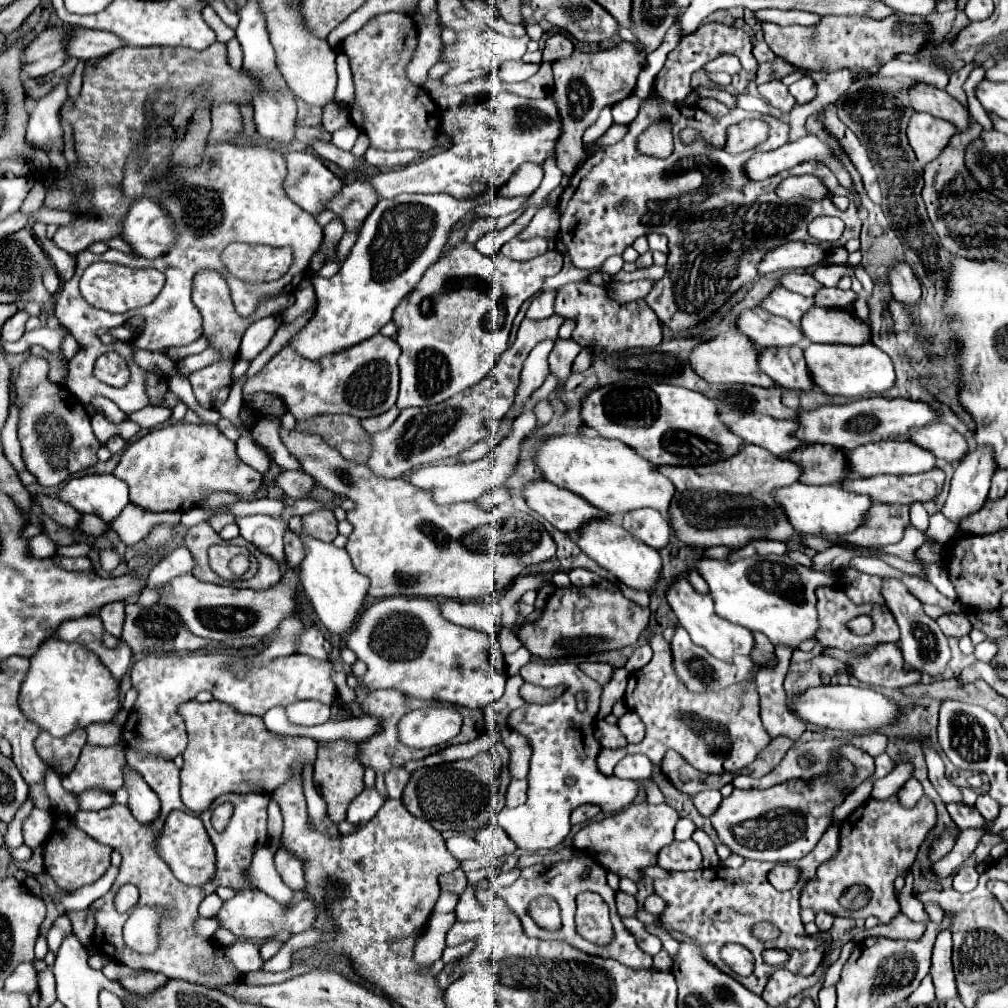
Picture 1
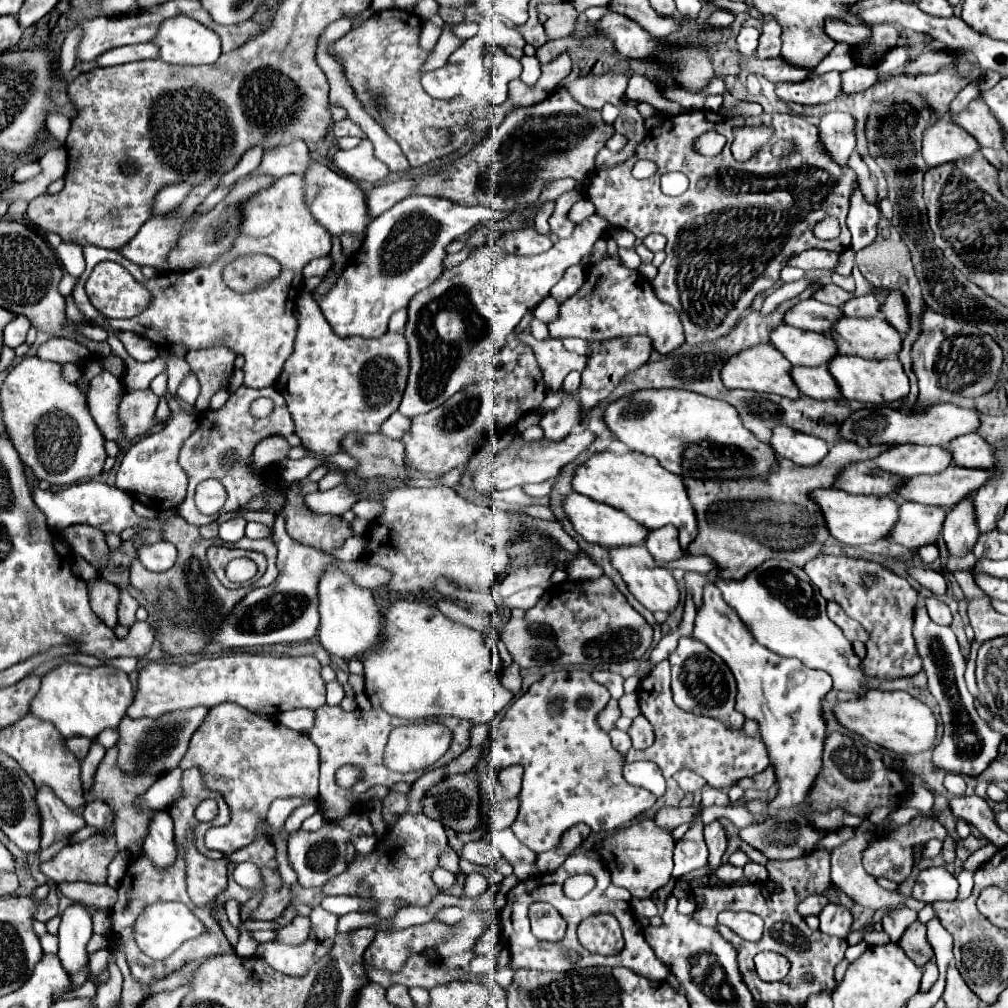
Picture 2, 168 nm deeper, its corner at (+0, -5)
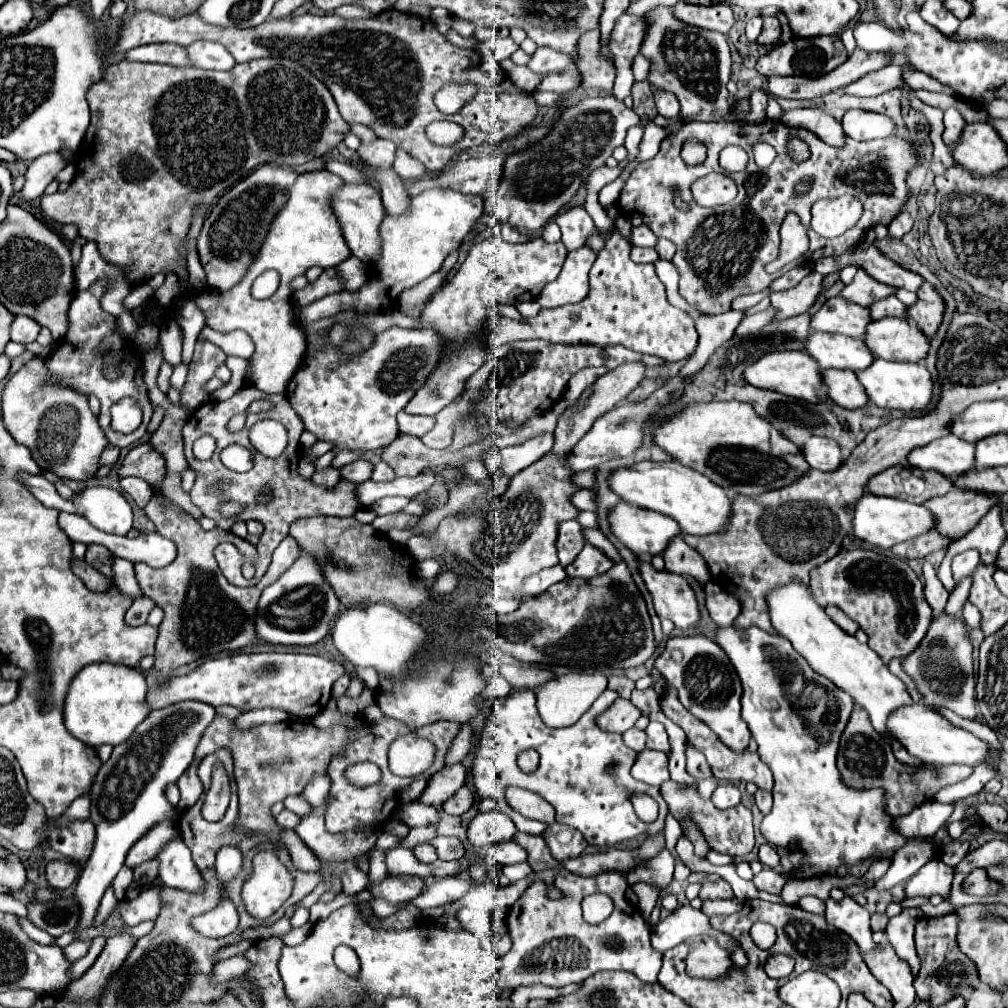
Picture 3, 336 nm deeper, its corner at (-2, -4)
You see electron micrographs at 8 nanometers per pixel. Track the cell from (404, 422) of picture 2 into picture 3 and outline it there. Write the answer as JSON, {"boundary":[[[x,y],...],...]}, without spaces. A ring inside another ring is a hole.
{"boundary":[[[403,410],[397,414],[397,422],[399,422],[399,432],[401,434],[411,434],[411,436],[417,436],[417,438],[421,438],[425,432],[429,432],[433,428],[433,418],[411,416]]]}

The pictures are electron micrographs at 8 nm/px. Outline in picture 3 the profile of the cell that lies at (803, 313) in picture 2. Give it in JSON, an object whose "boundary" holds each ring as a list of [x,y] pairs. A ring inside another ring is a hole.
{"boundary":[[[841,296],[829,298],[811,320],[811,330],[829,332],[829,334],[843,334],[851,338],[863,338],[865,326],[871,322],[869,310],[857,304],[845,302]]]}

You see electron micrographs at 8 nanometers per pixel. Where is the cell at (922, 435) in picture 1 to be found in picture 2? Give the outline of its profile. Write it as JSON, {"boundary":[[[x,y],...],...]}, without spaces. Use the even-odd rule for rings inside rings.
{"boundary":[[[969,433],[951,441],[947,449],[951,449],[951,455],[955,457],[957,465],[975,467],[975,469],[989,469],[995,465],[993,445],[989,445],[977,433]]]}

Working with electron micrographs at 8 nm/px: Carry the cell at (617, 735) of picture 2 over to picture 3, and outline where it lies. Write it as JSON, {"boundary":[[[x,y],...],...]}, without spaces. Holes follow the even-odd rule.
{"boundary":[[[629,728],[627,732],[621,734],[625,744],[635,750],[635,752],[641,752],[645,748],[645,732],[643,730],[637,730],[637,728]]]}

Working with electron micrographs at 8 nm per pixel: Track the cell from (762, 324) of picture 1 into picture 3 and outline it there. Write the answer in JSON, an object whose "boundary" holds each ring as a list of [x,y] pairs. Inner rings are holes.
{"boundary":[[[811,332],[805,338],[805,352],[813,356],[819,368],[863,370],[873,362],[873,354],[867,350],[863,340],[829,336],[825,332]]]}

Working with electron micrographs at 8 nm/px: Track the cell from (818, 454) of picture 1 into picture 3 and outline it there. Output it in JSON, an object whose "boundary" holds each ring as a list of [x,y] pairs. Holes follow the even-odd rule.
{"boundary":[[[893,466],[885,472],[873,476],[867,482],[867,490],[877,496],[891,496],[899,500],[909,500],[913,504],[923,504],[933,496],[947,494],[953,488],[953,482],[939,472],[913,470],[909,466]]]}

